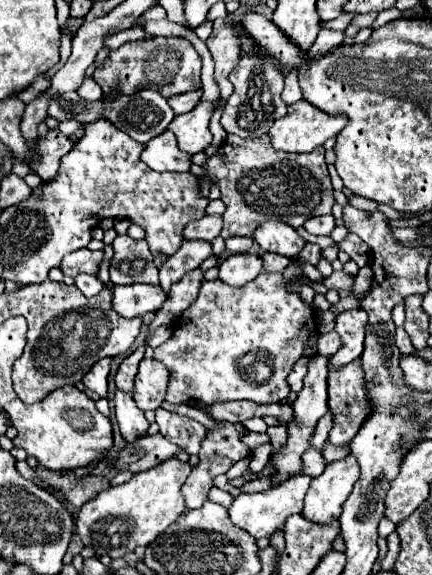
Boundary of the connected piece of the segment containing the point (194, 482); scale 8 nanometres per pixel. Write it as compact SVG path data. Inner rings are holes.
M218 420L214 428L208 430L206 438L202 440L202 448L200 448L200 462L196 468L192 468L186 484L182 486L182 494L186 498L186 506L188 508L200 508L206 498L208 498L208 490L212 488L212 482L216 476L226 474L238 460L250 456L250 448L242 442L242 436L246 436L246 428L242 424L232 424L232 422L224 422Z

